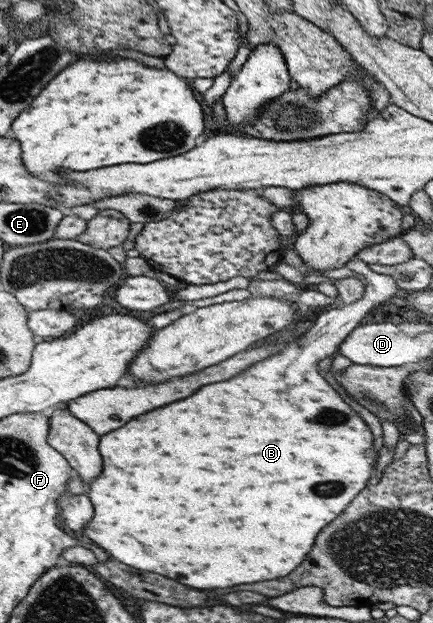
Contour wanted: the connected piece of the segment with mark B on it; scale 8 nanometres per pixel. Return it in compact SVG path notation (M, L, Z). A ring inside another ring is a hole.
M366 268L366 273L362 275L366 281L362 297L352 304L336 304L324 308L316 314L312 327L297 339L292 339L287 343L282 351L275 355L270 355L244 371L240 371L234 379L212 383L200 387L196 393L192 393L186 399L174 401L170 405L158 407L154 411L136 415L122 427L110 431L108 435L104 433L98 443L98 451L102 457L102 471L98 477L90 483L88 487L88 499L94 507L94 515L90 523L82 527L80 533L90 541L96 543L100 549L104 549L112 559L150 573L164 575L168 579L174 579L182 585L188 585L192 589L220 589L220 587L232 587L232 585L242 585L242 583L256 583L256 581L268 581L276 577L288 575L302 559L304 555L312 549L316 535L324 525L328 525L342 509L350 503L350 497L364 489L368 479L372 478L375 468L373 467L373 437L368 426L358 416L354 410L348 407L340 396L322 379L318 374L318 361L334 356L338 345L358 326L358 322L363 319L374 308L389 299L392 295L402 294L396 287L394 279L388 275L380 275L371 272Z

